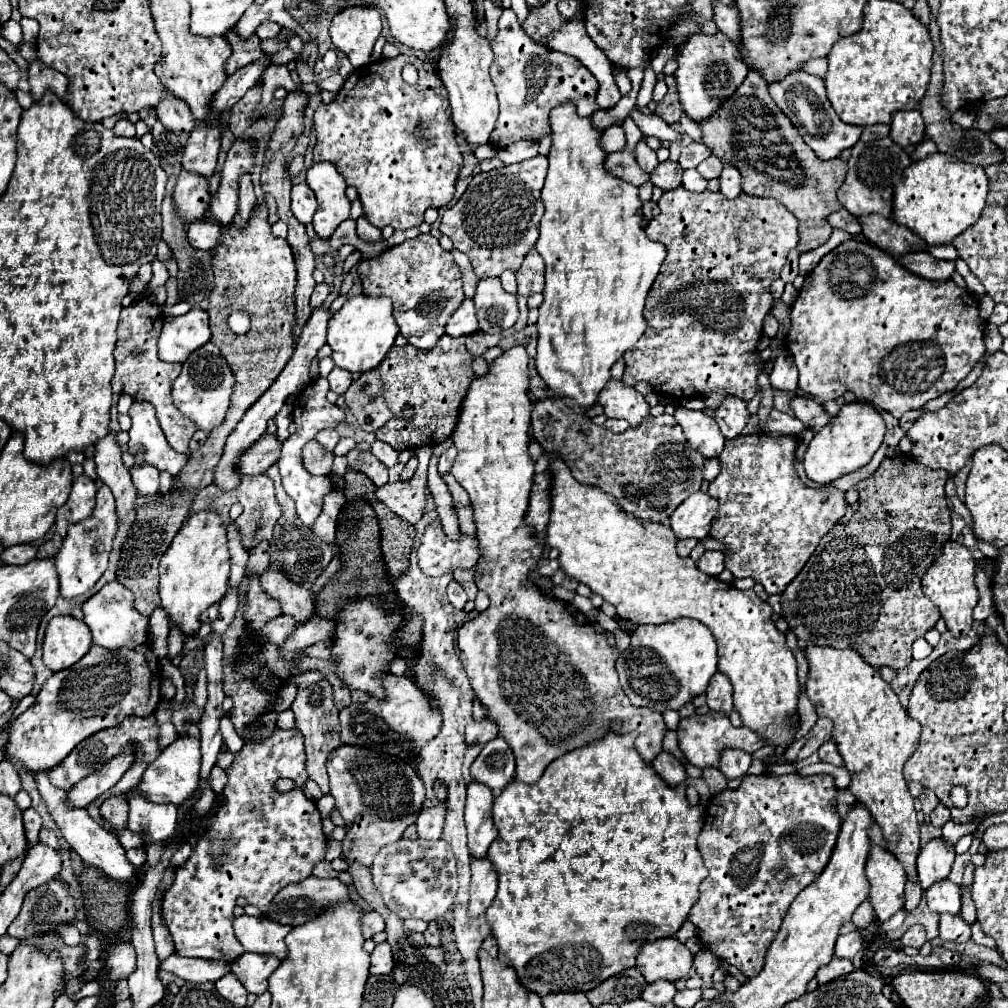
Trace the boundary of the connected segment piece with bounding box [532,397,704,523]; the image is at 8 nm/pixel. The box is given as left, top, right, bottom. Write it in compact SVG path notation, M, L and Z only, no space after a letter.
M544 397L534 405L532 431L544 451L556 453L566 461L576 481L612 493L626 513L644 521L666 521L702 485L704 457L688 445L672 415L650 417L624 433L612 433L576 413L562 397Z

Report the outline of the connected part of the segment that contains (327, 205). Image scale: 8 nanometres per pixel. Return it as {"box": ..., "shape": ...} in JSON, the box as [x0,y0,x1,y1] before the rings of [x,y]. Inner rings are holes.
{"box":[306,163,350,239],"shape":[[[314,163],[308,169],[306,183],[318,199],[318,209],[312,219],[314,231],[320,239],[330,239],[336,227],[350,215],[350,201],[344,195],[346,181],[332,163]]]}

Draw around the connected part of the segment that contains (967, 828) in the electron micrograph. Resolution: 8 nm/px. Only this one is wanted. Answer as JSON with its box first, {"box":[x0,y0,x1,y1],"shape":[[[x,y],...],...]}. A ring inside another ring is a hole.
{"box":[942,813,982,843],"shape":[[[978,813],[978,815],[974,815],[972,817],[972,821],[970,823],[956,823],[956,821],[948,821],[948,823],[944,823],[944,827],[942,827],[942,837],[946,839],[946,841],[952,841],[952,843],[956,843],[962,835],[968,835],[968,833],[974,833],[976,829],[978,829],[978,825],[980,825],[980,821],[982,821],[982,815]]]}

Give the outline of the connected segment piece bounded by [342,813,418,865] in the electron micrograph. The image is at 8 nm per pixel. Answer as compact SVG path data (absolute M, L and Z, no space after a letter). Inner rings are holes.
M364 813L356 817L350 831L346 833L342 841L342 855L346 861L358 861L364 865L372 865L374 855L388 843L402 837L408 825L416 821L418 813L408 817L398 817L392 821L384 821L380 817L372 817L370 813Z

